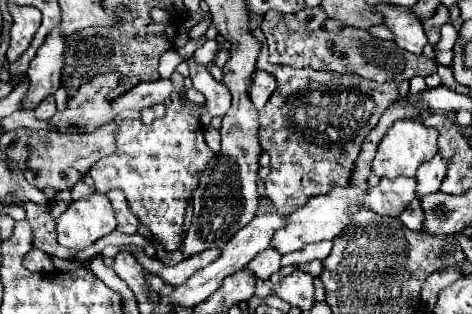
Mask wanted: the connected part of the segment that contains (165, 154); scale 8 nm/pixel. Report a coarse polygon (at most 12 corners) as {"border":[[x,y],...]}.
{"border":[[198,105],[122,121],[90,169],[166,251],[212,157]]}

